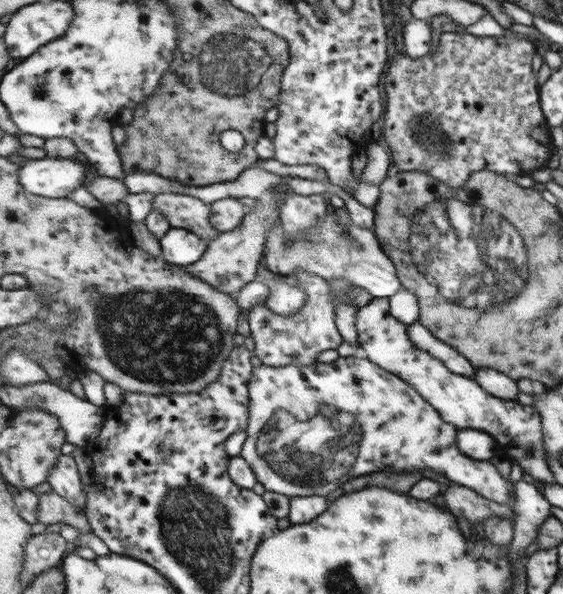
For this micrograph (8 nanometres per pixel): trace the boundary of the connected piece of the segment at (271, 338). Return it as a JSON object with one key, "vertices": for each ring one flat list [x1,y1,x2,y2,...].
{"vertices":[[303,268,293,270,290,276,300,283,306,294,304,306,296,314,281,317,281,314,272,312,263,304,253,306,250,314,252,338,255,341,254,353,261,364,275,368,316,364,323,351,337,350,344,341,335,326,336,295,328,281]]}

